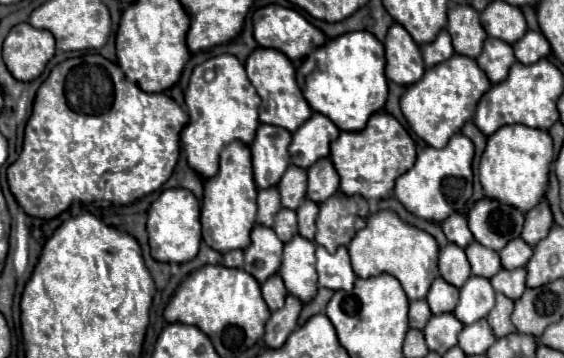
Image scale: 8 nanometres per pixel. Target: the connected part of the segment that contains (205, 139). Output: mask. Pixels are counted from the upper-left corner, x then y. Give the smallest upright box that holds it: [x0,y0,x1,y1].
[181,54,259,178]

